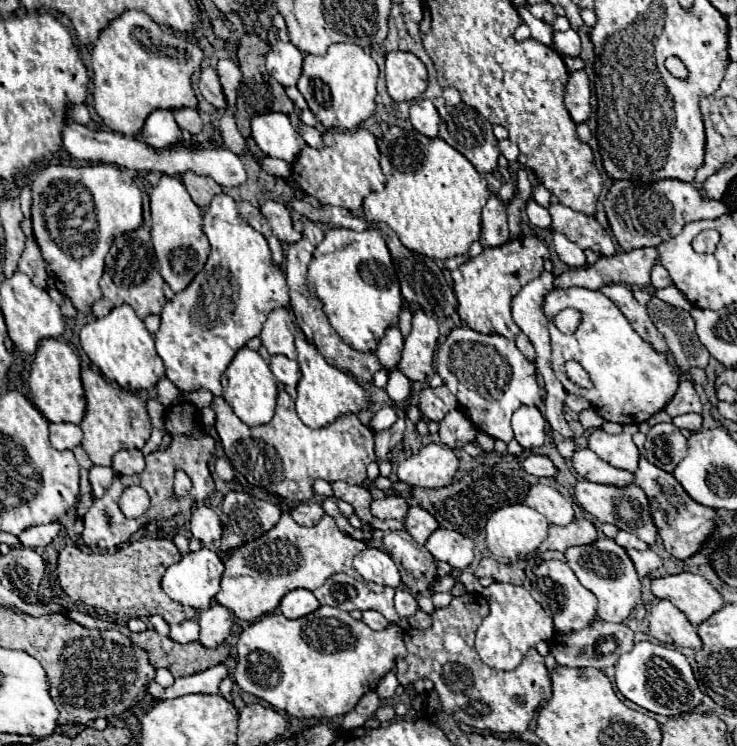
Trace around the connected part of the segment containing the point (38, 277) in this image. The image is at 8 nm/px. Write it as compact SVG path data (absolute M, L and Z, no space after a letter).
M33 235L27 237L27 245L25 245L25 251L19 259L19 271L29 275L29 279L41 287L41 289L47 289L47 271L45 271L45 263L43 263L43 253L39 251L39 245L35 243Z

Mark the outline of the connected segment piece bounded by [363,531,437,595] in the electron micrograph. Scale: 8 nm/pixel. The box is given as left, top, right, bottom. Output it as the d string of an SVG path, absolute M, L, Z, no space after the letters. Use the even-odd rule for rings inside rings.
M373 531L371 539L363 541L367 547L375 547L395 561L403 585L413 595L429 595L437 579L437 563L433 555L417 547L413 541L407 541L399 533L381 533Z

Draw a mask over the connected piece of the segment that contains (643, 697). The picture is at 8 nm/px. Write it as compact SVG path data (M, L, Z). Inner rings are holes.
M639 641L629 653L619 657L615 665L615 683L625 699L651 713L669 717L693 711L703 699L687 657L677 649L667 649L651 641Z

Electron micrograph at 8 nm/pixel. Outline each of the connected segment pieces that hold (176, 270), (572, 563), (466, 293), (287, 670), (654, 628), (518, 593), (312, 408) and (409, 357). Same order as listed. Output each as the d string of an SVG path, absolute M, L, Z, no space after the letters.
M161 175L159 183L151 189L149 197L151 197L151 217L153 217L151 241L159 261L159 273L177 293L185 289L191 283L191 279L203 269L209 255L209 241L201 231L203 211L189 197L181 177Z
M599 537L593 543L569 547L565 557L567 565L579 577L579 583L597 597L597 617L611 623L623 623L641 599L641 583L625 549L619 547L613 539Z
M523 237L507 241L501 247L487 247L483 253L465 265L451 271L453 291L457 297L457 313L465 325L477 333L497 333L517 343L519 351L527 359L535 359L531 341L511 319L511 299L525 287L529 281L537 279L543 273L543 263L549 257L549 249L537 237Z
M319 607L317 611L293 621L281 613L271 613L245 627L239 635L233 679L241 691L267 701L277 711L285 711L291 717L329 719L353 711L361 695L373 691L379 679L389 673L395 667L395 661L403 659L403 655L407 655L407 649L403 643L403 629L399 625L373 631L339 607Z
M655 599L657 603L651 605L647 621L649 621L649 635L665 645L675 647L691 647L701 649L701 639L697 629L687 621L687 617L671 603L663 599Z
M493 583L491 587L483 589L483 597L487 599L491 613L483 619L483 623L477 629L475 647L483 663L497 671L513 671L523 661L523 655L535 647L539 641L551 641L555 635L555 627L551 623L551 617L529 591L525 591L521 585L507 585L507 583Z
M303 337L295 339L295 347L299 351L297 363L301 367L301 381L297 385L297 415L299 419L309 427L325 427L333 423L339 415L345 413L357 413L367 407L367 391L357 383L351 375L341 373L339 369L331 367L313 345L309 345Z
M417 309L413 313L411 333L405 339L401 361L395 369L409 381L425 381L433 373L433 353L437 347L437 339L437 319L427 315L423 309Z

